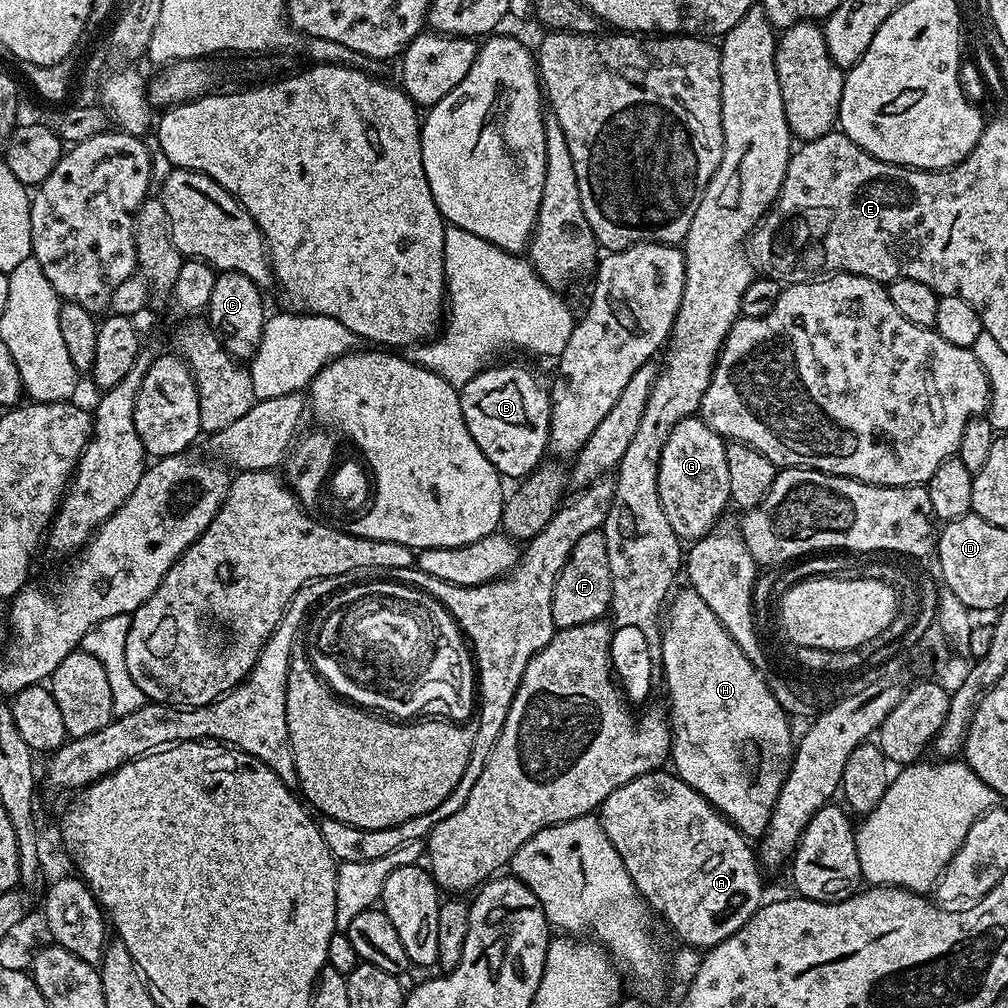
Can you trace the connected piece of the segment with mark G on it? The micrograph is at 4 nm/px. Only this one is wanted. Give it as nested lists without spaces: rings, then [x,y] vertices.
[[[699,415],[688,416],[684,420],[680,420],[674,426],[674,430],[666,438],[666,446],[662,450],[662,456],[660,458],[660,465],[658,466],[658,498],[662,498],[662,510],[666,510],[666,518],[670,518],[672,523],[672,529],[674,534],[680,537],[684,542],[695,542],[700,539],[701,536],[706,536],[717,527],[720,515],[724,512],[724,507],[729,507],[730,501],[728,495],[730,494],[730,473],[726,470],[726,450],[728,444],[723,436],[717,434],[705,420],[700,419]]]

